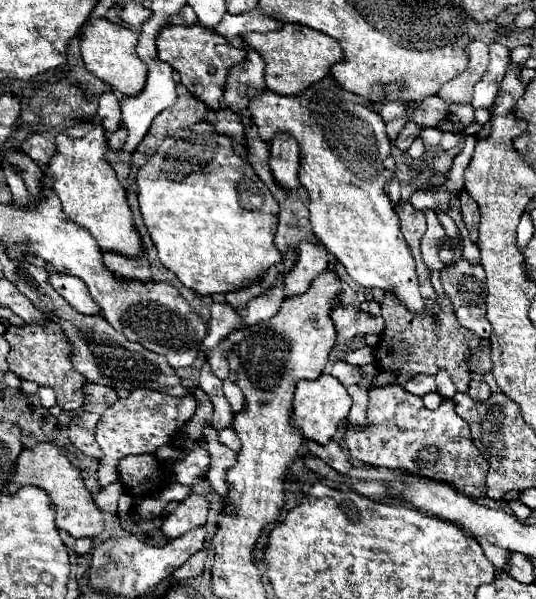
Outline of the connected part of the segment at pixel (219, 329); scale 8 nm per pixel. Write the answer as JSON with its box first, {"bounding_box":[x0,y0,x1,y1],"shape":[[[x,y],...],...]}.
{"bounding_box":[204,304,240,350],"shape":[[[212,304],[204,348],[212,350],[214,346],[218,346],[230,332],[236,330],[236,326],[240,326],[240,318],[234,314],[234,308],[230,304]]]}

